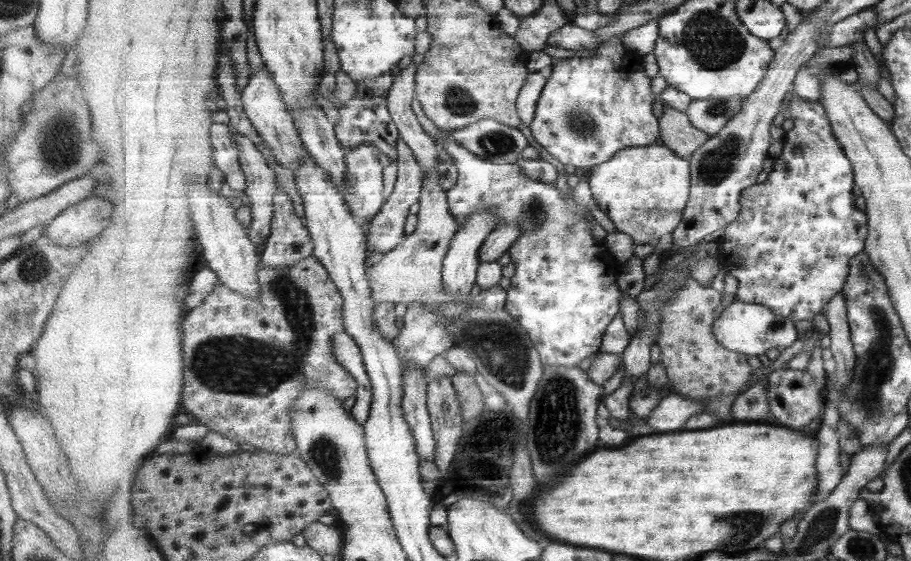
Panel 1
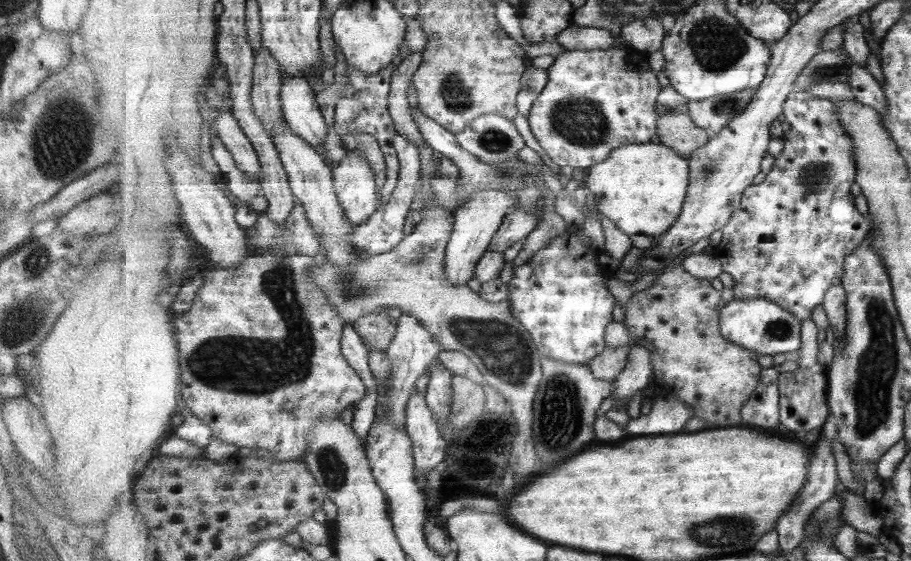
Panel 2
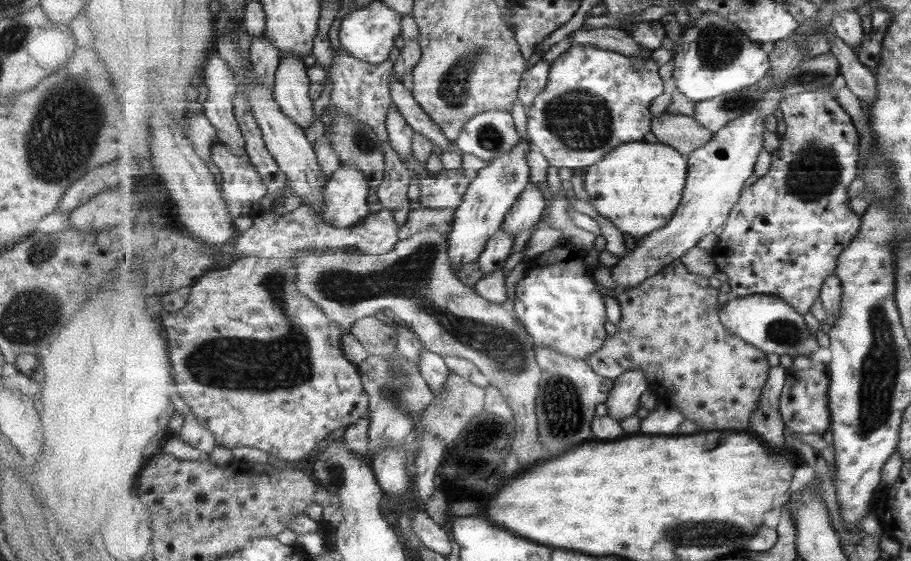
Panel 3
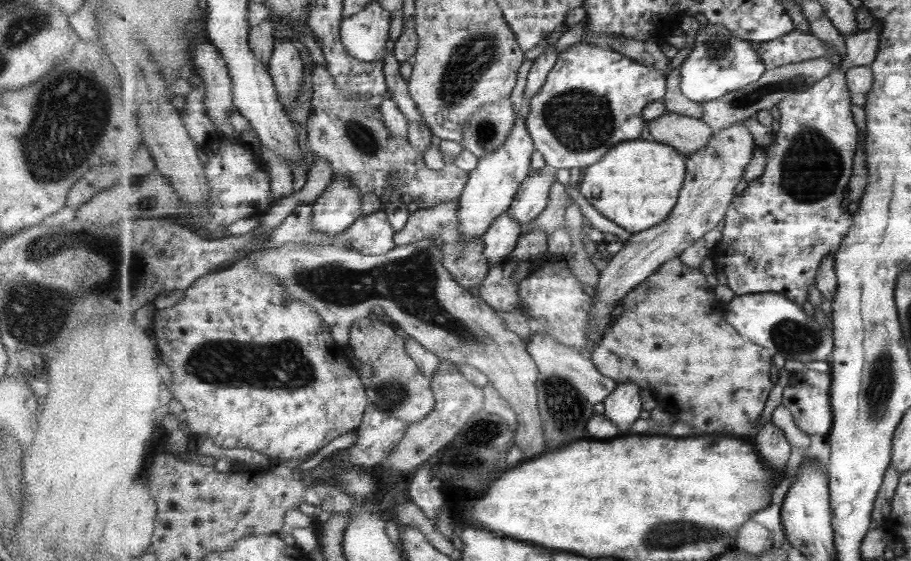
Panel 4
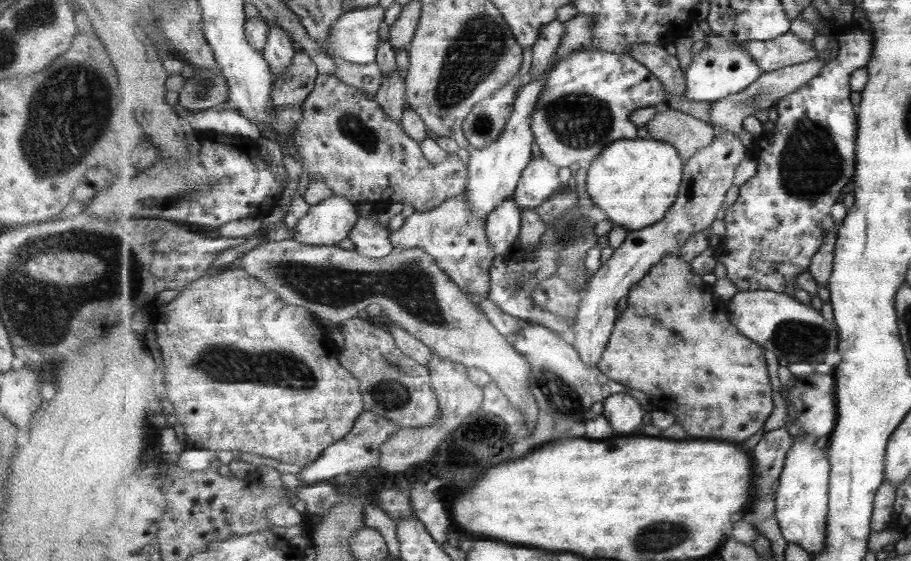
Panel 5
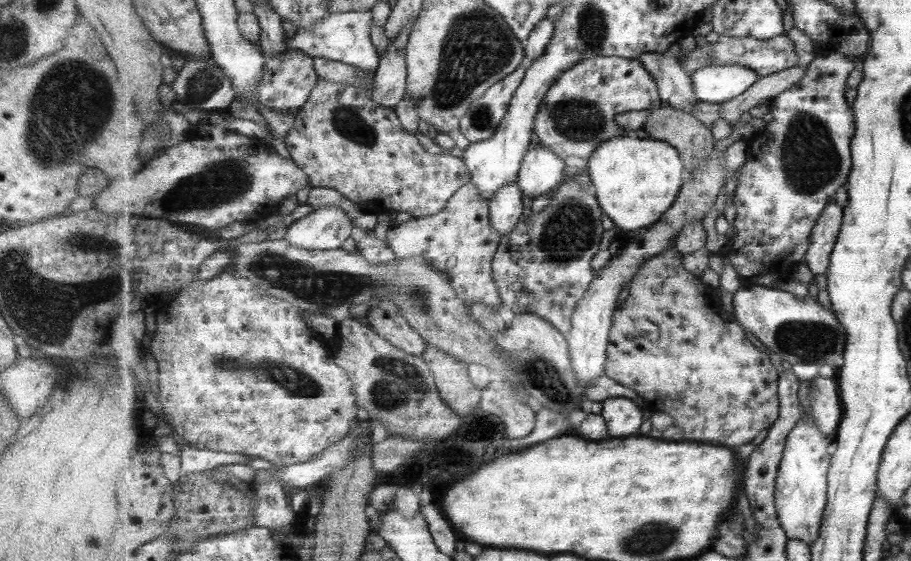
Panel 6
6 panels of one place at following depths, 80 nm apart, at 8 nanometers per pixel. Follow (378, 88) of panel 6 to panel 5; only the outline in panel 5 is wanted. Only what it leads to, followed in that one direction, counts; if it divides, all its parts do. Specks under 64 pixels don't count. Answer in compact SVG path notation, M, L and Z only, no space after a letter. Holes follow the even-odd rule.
M399 70L384 74L384 81L376 101L395 123L402 125L403 112L407 105L406 79L403 79Z

